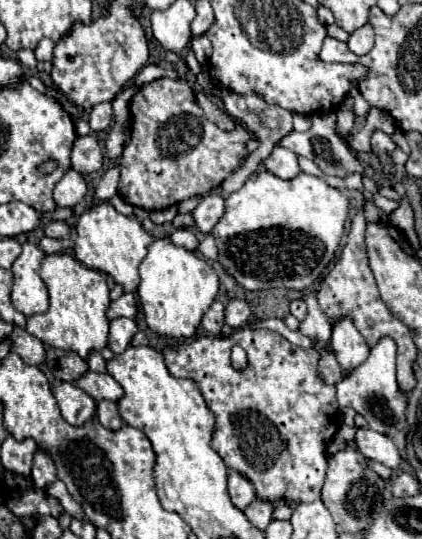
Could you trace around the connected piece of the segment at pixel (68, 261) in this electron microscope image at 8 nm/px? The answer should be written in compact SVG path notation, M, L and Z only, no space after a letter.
M53 253L53 255L45 255L41 263L41 279L49 289L51 303L47 313L33 315L27 319L25 331L35 335L49 347L75 351L83 359L87 359L87 353L91 349L99 351L107 347L109 321L105 317L105 309L111 299L109 299L109 287L105 275L101 271L85 267L71 253Z

